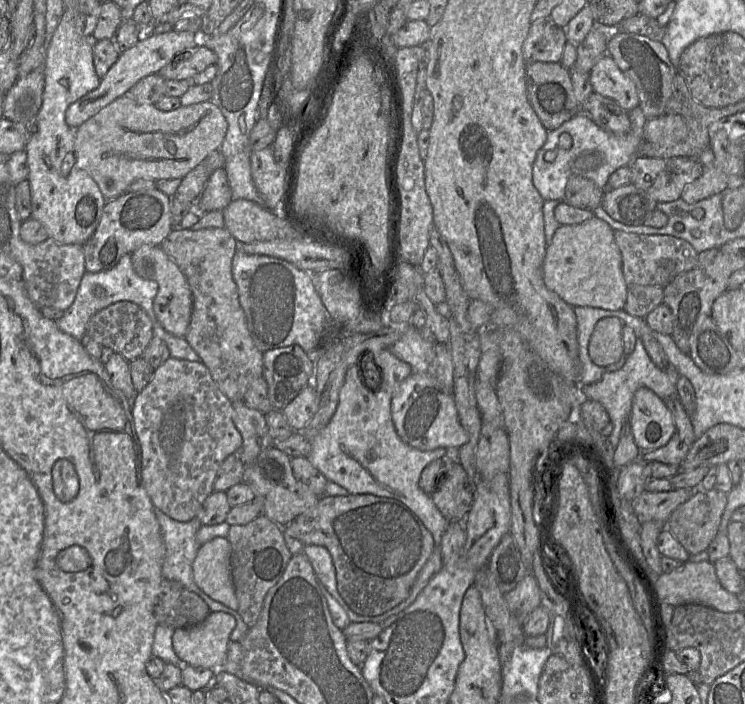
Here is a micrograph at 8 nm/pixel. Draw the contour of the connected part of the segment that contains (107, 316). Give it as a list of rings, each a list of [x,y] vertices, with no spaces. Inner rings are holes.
[[[119,301],[94,314],[88,321],[86,334],[97,341],[101,348],[110,348],[130,362],[142,356],[153,338],[153,325],[139,305],[130,301]]]

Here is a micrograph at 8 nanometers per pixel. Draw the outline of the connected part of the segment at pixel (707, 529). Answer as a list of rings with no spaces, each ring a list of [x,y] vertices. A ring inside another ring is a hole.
[[[716,488],[708,491],[695,489],[690,497],[671,513],[666,528],[673,533],[690,555],[700,554],[707,550],[717,535],[726,505],[726,493]]]

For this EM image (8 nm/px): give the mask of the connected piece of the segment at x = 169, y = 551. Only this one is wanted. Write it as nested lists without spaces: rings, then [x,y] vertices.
[[[156,507],[154,511],[158,519],[158,522],[160,524],[161,534],[162,534],[162,538],[165,544],[165,551],[166,551],[165,559],[162,565],[163,578],[180,582],[188,590],[199,595],[208,605],[210,611],[225,612],[233,616],[236,620],[236,625],[230,634],[230,641],[240,642],[241,639],[244,637],[244,635],[248,632],[250,628],[242,620],[242,618],[240,617],[239,613],[236,610],[232,610],[228,608],[227,606],[221,604],[220,602],[217,602],[211,599],[209,596],[207,596],[195,583],[195,580],[193,577],[193,570],[192,570],[193,562],[196,558],[198,549],[201,546],[197,542],[196,534],[198,530],[200,529],[200,527],[202,526],[202,523],[200,522],[198,518],[194,518],[188,522],[181,522],[181,521],[174,520]]]

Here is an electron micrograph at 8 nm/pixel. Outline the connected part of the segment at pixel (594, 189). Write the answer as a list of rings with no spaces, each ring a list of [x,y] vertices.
[[[571,173],[562,201],[576,208],[594,211],[595,207],[601,204],[602,197],[602,191],[594,182]]]

